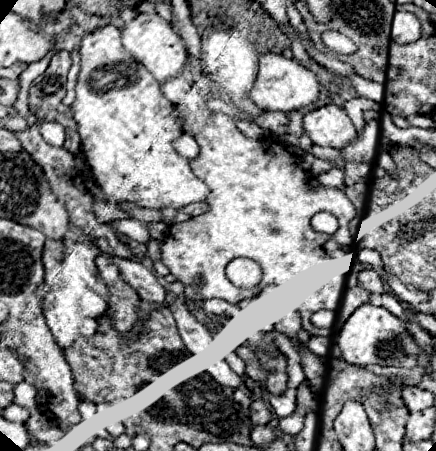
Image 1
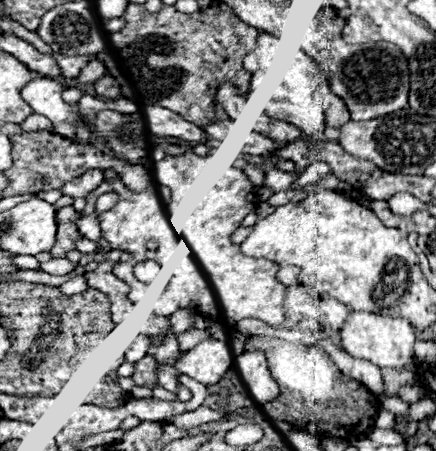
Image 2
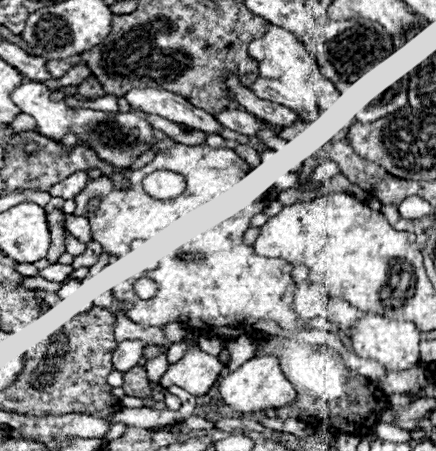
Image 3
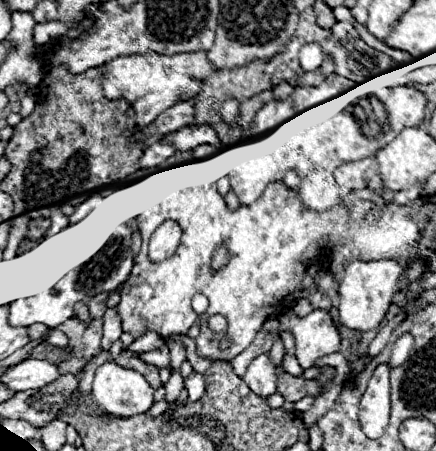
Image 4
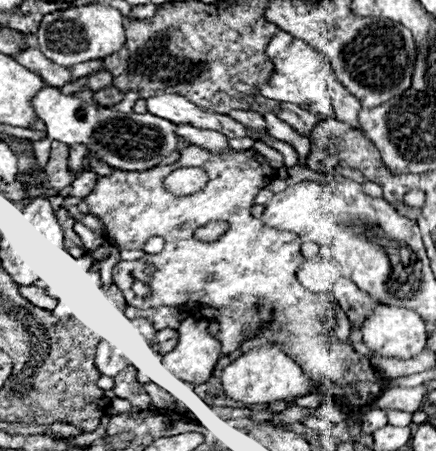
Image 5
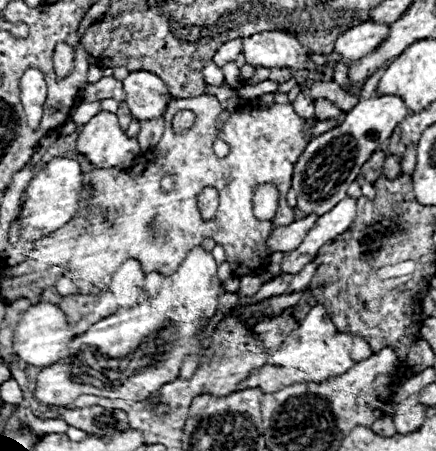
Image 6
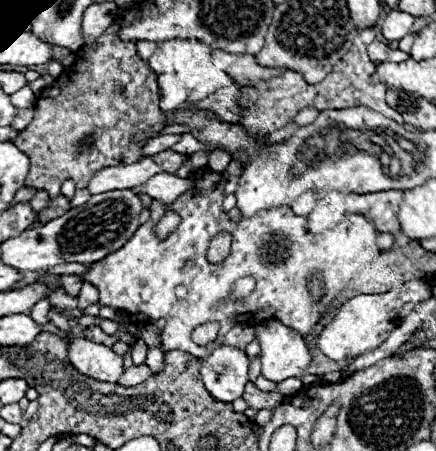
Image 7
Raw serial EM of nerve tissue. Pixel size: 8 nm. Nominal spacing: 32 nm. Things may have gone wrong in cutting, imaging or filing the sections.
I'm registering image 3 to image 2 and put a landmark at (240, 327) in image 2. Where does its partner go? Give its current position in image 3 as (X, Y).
(255, 327)

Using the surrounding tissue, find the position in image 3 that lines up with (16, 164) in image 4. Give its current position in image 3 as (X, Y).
(140, 14)

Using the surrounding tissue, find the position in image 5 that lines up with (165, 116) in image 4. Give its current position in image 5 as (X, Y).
(288, 106)

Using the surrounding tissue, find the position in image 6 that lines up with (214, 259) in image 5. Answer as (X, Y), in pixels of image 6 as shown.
(182, 192)

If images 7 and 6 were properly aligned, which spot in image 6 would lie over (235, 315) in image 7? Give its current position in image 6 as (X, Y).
(163, 153)

